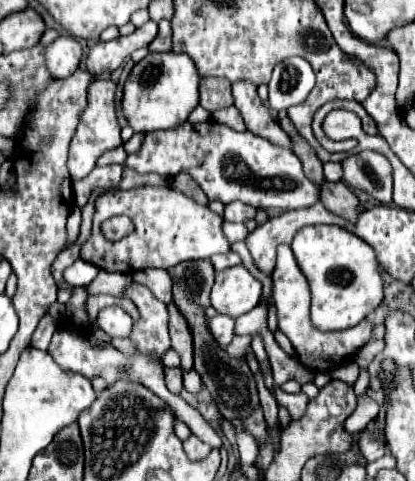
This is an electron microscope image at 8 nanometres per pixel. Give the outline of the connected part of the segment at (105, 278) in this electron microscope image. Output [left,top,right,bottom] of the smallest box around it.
[88,271,134,299]

